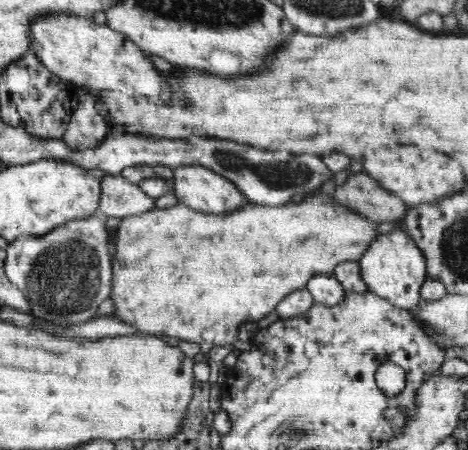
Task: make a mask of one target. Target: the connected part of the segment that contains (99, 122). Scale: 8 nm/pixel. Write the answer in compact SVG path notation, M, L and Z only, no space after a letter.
M70 87L78 98L78 106L63 134L63 143L73 151L93 148L103 142L106 134L110 132L109 126L106 120L95 111L96 95L94 92L82 87Z

